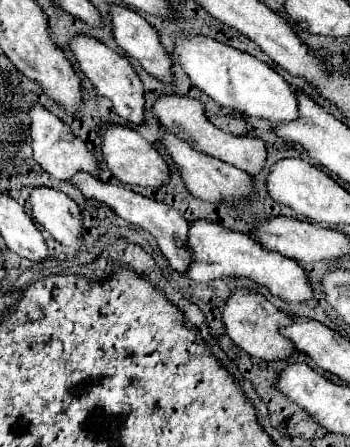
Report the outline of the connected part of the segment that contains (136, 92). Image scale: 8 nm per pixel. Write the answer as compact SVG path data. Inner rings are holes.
M74 36L72 52L78 58L86 78L94 84L96 92L114 102L114 110L120 118L128 120L130 124L142 124L146 120L146 116L144 116L144 110L146 110L144 86L142 86L142 80L138 78L138 74L134 72L132 64L128 62L126 56L110 50L102 42L98 42L94 38L88 38L88 36Z

